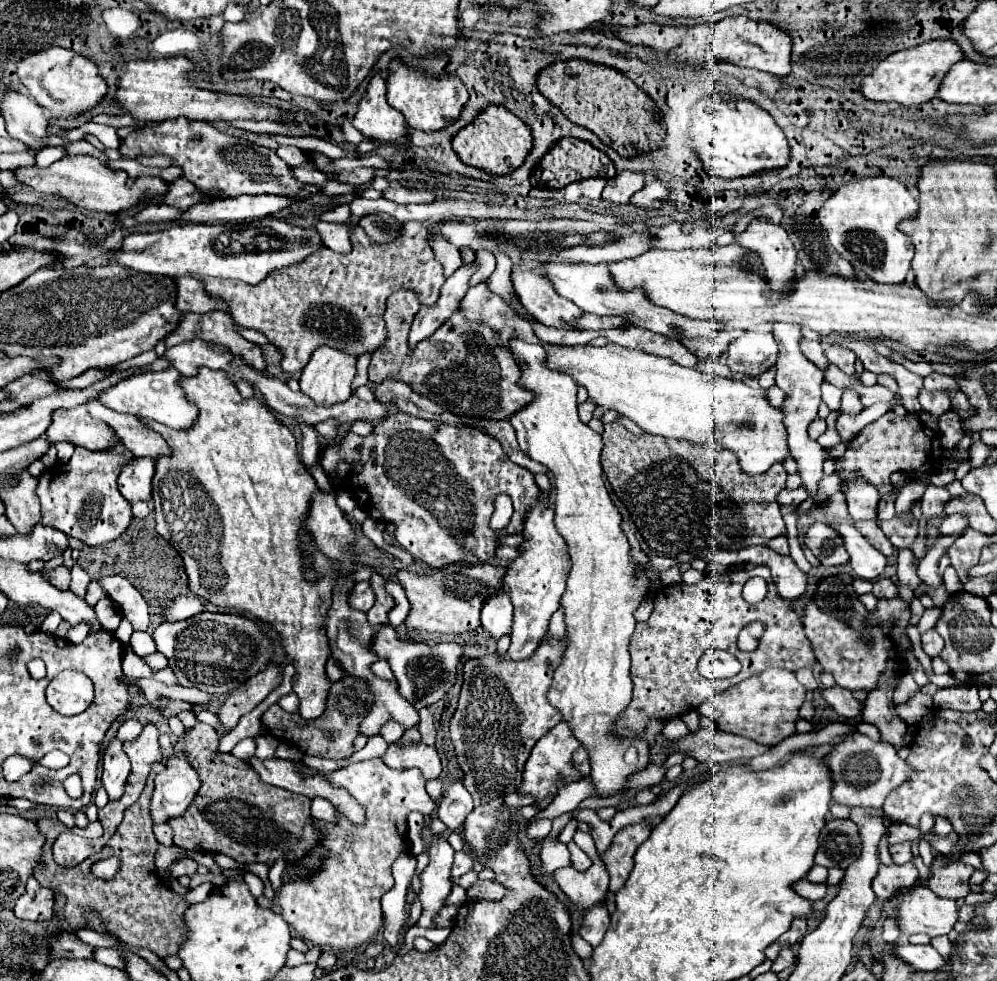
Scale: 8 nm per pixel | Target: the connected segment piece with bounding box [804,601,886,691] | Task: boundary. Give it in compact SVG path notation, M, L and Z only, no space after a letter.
M810 601L804 611L804 631L812 643L814 655L820 661L822 669L830 671L840 687L850 691L858 691L858 689L872 691L878 687L878 679L886 671L886 663L852 663L852 633L848 625L844 625L834 617L822 615L822 611L816 607L814 601Z

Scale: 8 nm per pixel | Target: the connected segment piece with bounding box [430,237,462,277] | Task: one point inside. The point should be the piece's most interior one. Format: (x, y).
(448, 255)

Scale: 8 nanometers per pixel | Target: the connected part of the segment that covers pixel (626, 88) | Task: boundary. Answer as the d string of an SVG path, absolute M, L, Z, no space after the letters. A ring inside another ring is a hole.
M578 59L554 63L538 75L538 89L550 103L558 105L572 123L590 129L624 159L656 151L664 143L664 129L660 117L656 117L658 109L654 101L616 69Z

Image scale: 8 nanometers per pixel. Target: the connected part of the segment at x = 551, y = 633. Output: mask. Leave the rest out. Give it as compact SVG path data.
M558 609L550 619L550 627L548 627L546 639L562 639L564 631L566 631L566 625L564 625L564 619L562 619L562 609Z

